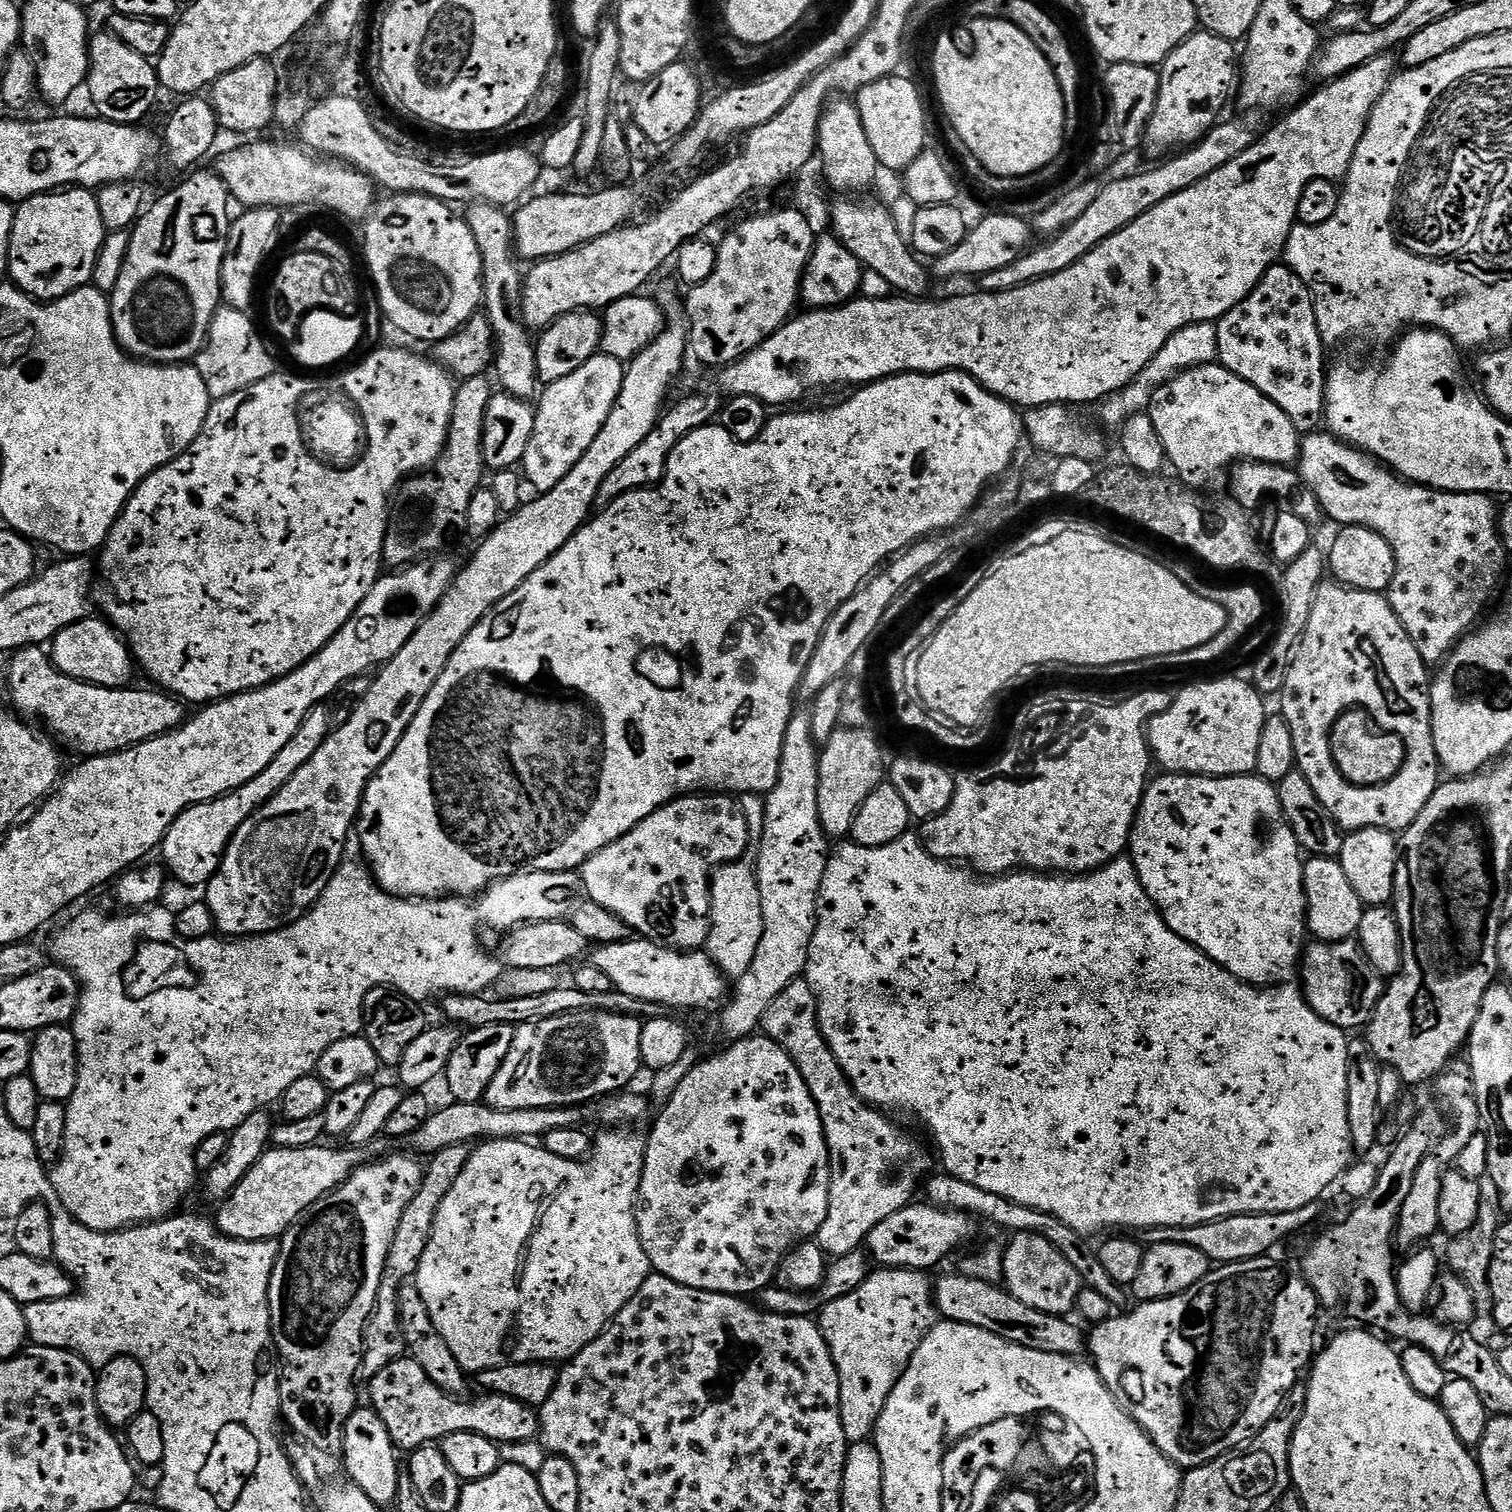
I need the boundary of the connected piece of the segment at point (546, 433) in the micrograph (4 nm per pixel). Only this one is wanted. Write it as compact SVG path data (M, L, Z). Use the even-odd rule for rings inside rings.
M597 354L591 356L574 374L566 378L558 378L554 383L547 385L539 393L538 403L535 405L536 421L534 422L534 434L530 434L530 446L526 446L526 454L522 461L522 476L529 485L536 487L537 493L549 492L570 474L570 470L590 450L590 442L598 438L598 430L606 426L606 418L610 418L610 410L618 402L618 394L622 390L625 365L613 356Z

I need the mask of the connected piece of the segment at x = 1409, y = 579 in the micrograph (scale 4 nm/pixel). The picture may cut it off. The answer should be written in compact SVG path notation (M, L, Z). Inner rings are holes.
M1331 434L1320 435L1305 435L1300 445L1298 471L1304 487L1318 498L1329 521L1337 520L1340 526L1353 524L1369 528L1390 542L1390 550L1394 550L1396 559L1396 573L1386 593L1388 603L1394 614L1398 614L1414 646L1418 646L1418 654L1422 654L1425 664L1443 664L1456 643L1477 627L1476 619L1483 614L1510 560L1500 536L1497 501L1483 492L1439 492L1425 484L1411 483L1381 466L1367 452L1353 448Z

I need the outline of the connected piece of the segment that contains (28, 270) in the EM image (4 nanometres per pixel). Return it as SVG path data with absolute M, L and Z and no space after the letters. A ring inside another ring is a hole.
M75 186L42 196L31 196L17 207L14 230L10 234L10 258L8 276L21 292L41 301L51 302L91 285L94 266L104 245L106 229L102 222L102 210L98 208L96 192Z

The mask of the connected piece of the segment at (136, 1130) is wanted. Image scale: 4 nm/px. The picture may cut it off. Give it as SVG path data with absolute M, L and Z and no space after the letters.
M344 862L344 863L341 863L341 866L340 866L340 869L338 869L338 870L337 870L337 871L336 871L336 873L335 873L335 874L334 874L334 878L330 878L330 882L329 882L329 883L328 883L328 885L327 885L327 886L326 886L326 890L325 890L325 891L324 891L324 892L323 892L323 893L322 893L322 894L321 894L321 896L320 896L320 897L319 897L319 898L318 898L318 902L317 902L317 903L316 903L316 905L315 905L315 906L314 906L314 907L312 907L312 908L311 908L311 910L309 910L309 911L308 911L308 913L307 913L307 914L306 914L306 915L305 915L305 916L303 916L303 918L302 918L302 919L301 919L301 920L299 920L299 921L298 921L298 922L294 922L294 923L293 923L293 924L291 924L291 925L290 925L290 926L286 926L286 927L285 927L285 928L279 928L279 930L278 930L278 931L277 931L277 932L267 932L267 933L266 933L266 934L262 934L262 935L261 935L261 936L250 936L250 937L247 937L247 938L213 938L213 937L212 937L212 936L207 936L207 937L206 937L206 938L202 938L202 939L201 939L201 940L187 940L187 939L186 939L186 938L182 938L182 937L181 937L181 936L179 936L179 935L178 935L178 933L177 933L177 932L176 932L176 917L175 917L175 915L173 915L173 913L172 913L172 912L171 912L171 911L170 911L170 912L169 912L169 913L168 913L168 912L167 912L167 910L166 910L166 909L164 909L164 906L153 906L153 907L150 907L150 908L146 908L146 909L143 909L143 910L132 910L132 911L129 911L129 912L128 912L128 913L127 913L127 914L120 914L120 915L124 915L124 916L103 916L103 914L102 914L102 913L100 913L100 912L84 912L84 913L82 913L82 914L81 914L81 916L76 916L76 917L74 917L74 918L73 918L73 920L72 920L72 921L70 921L70 922L69 922L69 924L68 924L68 925L66 925L66 926L65 926L65 928L64 928L64 929L62 929L62 930L61 930L61 932L60 932L60 933L58 933L58 934L57 934L57 936L56 936L56 937L54 937L54 938L53 938L53 940L52 940L52 952L51 952L51 948L50 948L50 956L51 956L51 959L52 959L52 960L53 960L53 961L55 961L55 963L57 963L57 964L59 964L59 965L60 965L60 967L61 967L61 968L68 968L68 969L69 969L69 970L71 970L71 971L72 971L72 972L75 972L75 973L76 973L76 978L77 978L77 980L79 980L79 981L80 981L80 987L81 987L81 989L82 989L82 991L81 991L81 993L80 993L80 1007L79 1007L79 1008L77 1008L77 1009L76 1009L76 1015L75 1015L75 1017L74 1017L74 1019L73 1019L73 1020L72 1020L72 1021L71 1021L71 1024L70 1024L70 1027L71 1027L71 1030L72 1030L72 1032L73 1032L73 1034L75 1034L75 1036L76 1036L76 1041L78 1041L78 1043L79 1043L79 1044L80 1044L80 1070L79 1070L79 1072L78 1072L78 1086L77 1086L77 1087L76 1087L76 1090L75 1090L75 1092L74 1092L74 1094L73 1094L73 1095L72 1095L72 1099L71 1099L71 1100L69 1100L69 1101L67 1101L67 1104L66 1104L66 1107L67 1107L67 1109L68 1109L68 1117L67 1117L67 1118L66 1118L66 1146L65 1146L65 1147L64 1147L64 1153L63 1153L63 1154L61 1154L61 1156L60 1156L60 1161L59 1161L59 1162L58 1162L58 1163L57 1163L57 1164L56 1164L56 1165L54 1165L54 1167L53 1167L53 1168L52 1168L52 1169L51 1169L51 1172L50 1172L50 1179L51 1179L51 1182L52 1182L52 1185L53 1185L53 1186L54 1186L54 1190L55 1190L55 1191L56 1191L56 1193L57 1193L57 1194L58 1194L58 1198L62 1198L62 1206L66 1206L66 1210L67 1210L67 1211L68 1211L68 1213L70 1213L70 1215L71 1215L71 1216L72 1216L72 1217L74 1217L74 1219L76 1219L76 1220L77 1220L77 1221L78 1221L78 1222L82 1222L82 1226L86 1226L86 1227L87 1227L87 1228L89 1228L89 1229L90 1229L90 1230L94 1230L94 1231L95 1231L95 1232L123 1232L123 1231L124 1231L124 1229L126 1229L126 1228L135 1228L135 1227L137 1227L137 1226L139 1226L139 1225L141 1225L141 1224L151 1224L151 1223L153 1223L153 1222L155 1222L155 1221L157 1221L157 1220L166 1220L166 1219L168 1219L168 1217L170 1217L170 1216L175 1216L175 1215L177 1215L177 1213L179 1213L179 1212L180 1212L180 1211L181 1211L181 1208L180 1208L180 1203L182 1203L182 1202L183 1202L183 1200L184 1200L184 1199L186 1199L186 1198L187 1198L187 1196L188 1196L188 1191L190 1191L190 1190L191 1190L191 1188L192 1188L192 1187L194 1187L194 1186L195 1186L195 1184L196 1184L196 1187L197 1187L197 1184L198 1184L198 1173L197 1173L197 1170L196 1170L196 1151L197 1151L197 1150L198 1150L198 1146L199 1146L199 1145L200 1145L200 1144L201 1144L201 1142L202 1142L202 1141L204 1141L204 1140L205 1140L205 1139L206 1139L206 1138L210 1138L210 1137L211 1137L211 1136L213 1136L213 1135L214 1135L214 1134L218 1134L218 1133L219 1133L219 1132L222 1132L222 1133L225 1133L225 1134L231 1134L231 1133L233 1133L233 1132L235 1132L235 1131L236 1131L236 1127L237 1127L237 1126L239 1126L239 1124L241 1124L241 1123L242 1123L242 1122L246 1122L246 1118L250 1118L250 1114L254 1114L254 1113L255 1113L255 1112L259 1112L259 1111L261 1111L261 1110L264 1110L264 1109L267 1109L267 1108L268 1108L268 1107L269 1107L269 1106L272 1106L272 1105L268 1105L268 1104L272 1104L272 1103L274 1103L274 1102L275 1102L275 1100L276 1100L276 1103L277 1103L277 1101L279 1101L279 1100L280 1100L280 1099L281 1099L281 1098L283 1098L283 1097L284 1097L284 1095L285 1095L285 1094L286 1094L286 1090L290 1090L290 1086L291 1086L291 1085L292 1085L292 1083L294 1083L294 1082L298 1082L298 1078L302 1078L302 1077L303 1077L303 1076L311 1076L311 1075L313 1075L313 1073L315 1073L315 1070L316 1070L316 1063L317 1063L317 1062L319 1062L319 1060L320 1060L320 1059L321 1059L321 1058L322 1058L322 1054L326 1054L326 1050L330 1050L330 1046L331 1046L331 1045L332 1045L332 1044L333 1044L333 1043L334 1043L334 1042L338 1042L338 1041L339 1041L339 1040L341 1040L341 1039L342 1039L342 1038L346 1038L346 1037L347 1037L347 1036L358 1036L358 1035L361 1035L361 1033L363 1033L363 1030L364 1030L364 999L365 999L365 998L366 998L366 994L370 994L370 990L374 990L374 989L375 989L375 988L383 988L383 987L385 987L385 986L387 986L387 987L390 987L390 988L397 988L397 989L398 989L398 990L399 990L399 992L401 992L401 993L402 993L402 994L406 994L406 995L407 995L407 996L409 996L409 998L410 998L410 999L411 999L411 1000L415 1000L415 1001L417 1001L417 1002L425 1002L425 1001L424 1001L424 1000L428 1000L428 999L430 999L430 998L431 998L431 996L436 996L436 995L438 995L438 996L437 996L437 997L439 997L439 996L440 996L440 995L441 995L441 994L451 994L451 995L453 995L453 996L479 996L479 995L481 995L481 994L484 994L484 993L487 993L487 992L488 992L488 991L489 991L489 989L491 989L491 987L492 987L492 983L493 983L493 982L495 982L495 981L496 981L496 980L497 980L497 978L498 978L498 977L499 977L499 976L500 976L500 973L501 973L501 971L502 971L502 964L501 964L501 961L500 961L500 960L499 960L499 959L497 959L497 957L496 957L496 956L495 956L495 955L493 955L493 953L492 953L492 956L493 956L493 957L492 957L492 956L491 956L491 954L490 954L490 953L488 953L488 952L487 952L487 950L486 950L486 949L484 949L484 948L483 948L483 946L482 946L482 945L480 945L480 940L479 940L479 938L478 938L478 937L476 937L476 931L478 931L478 930L479 930L479 928L480 928L480 927L482 927L482 926L483 926L483 924L489 924L489 926L490 926L490 927L492 927L492 928L504 928L504 929L503 929L503 930L511 930L511 929L514 929L514 928L519 928L519 927L520 927L520 925L522 925L522 924L534 924L534 923L536 923L536 921L537 921L537 920L564 920L564 919L565 919L565 917L567 917L567 916L568 916L568 915L569 915L569 913L571 913L571 912L572 912L572 911L573 911L573 908L574 908L574 905L575 905L575 904L576 904L576 903L577 903L577 900L578 900L578 897L576 897L576 895L578 895L578 894L579 894L579 895L581 895L581 892L582 892L582 881L581 881L581 879L580 879L580 877L579 877L579 875L577 875L577 873L576 873L576 872L575 872L575 871L570 871L570 872L521 872L521 873L520 873L520 875L519 875L519 876L512 876L512 877L511 877L511 878L509 878L509 879L508 879L508 880L497 880L497 881L495 881L495 883L493 883L493 884L492 884L492 885L491 885L491 887L489 887L489 888L488 888L488 889L487 889L487 891L485 891L485 892L484 892L484 893L483 893L483 895L481 895L481 896L480 896L480 897L479 897L479 899L477 899L477 900L476 900L476 901L475 901L475 902L469 902L469 901L468 901L468 900L467 900L467 899L464 899L464 898L433 898L433 899L431 899L431 900L413 900L413 899L411 899L411 898L401 898L401 897L399 897L399 896L391 896L391 895L390 895L390 893L389 893L389 892L384 892L384 891L382 891L382 889L381 889L381 888L380 888L380 885L379 885L379 884L377 884L377 882L376 882L376 878L375 878L375 876L373 876L373 875L372 875L372 873L371 873L371 871L369 871L369 869L368 869L368 868L367 868L367 867L365 867L365 865L364 865L364 864L363 864L363 863L360 863L360 864L361 864L361 865L360 865L360 864L348 864L348 863L349 863L349 862Z

